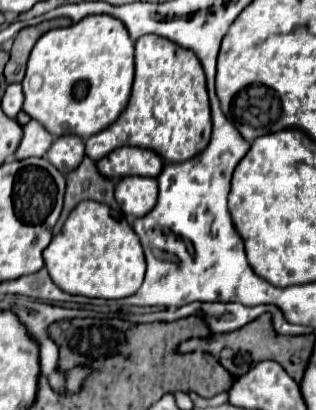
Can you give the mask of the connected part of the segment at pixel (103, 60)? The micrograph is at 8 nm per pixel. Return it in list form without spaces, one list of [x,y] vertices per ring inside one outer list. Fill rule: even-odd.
[[[86,16],[78,24],[68,28],[50,30],[42,36],[28,60],[28,70],[22,80],[24,88],[24,112],[42,122],[54,136],[76,134],[82,140],[108,128],[128,106],[134,82],[134,42],[128,36],[124,24],[112,16]]]

